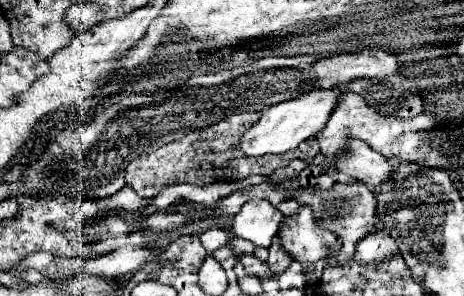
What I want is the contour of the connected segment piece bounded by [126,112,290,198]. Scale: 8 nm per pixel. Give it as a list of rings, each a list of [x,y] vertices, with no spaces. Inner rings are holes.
[[[240,112],[238,116],[228,116],[228,126],[226,126],[226,120],[220,120],[220,122],[212,124],[212,128],[188,132],[184,138],[180,138],[176,142],[170,142],[170,144],[164,144],[162,148],[154,150],[148,156],[132,160],[128,164],[128,168],[126,168],[126,184],[132,186],[138,196],[142,196],[142,198],[154,198],[156,196],[156,188],[164,188],[168,184],[182,184],[182,182],[186,182],[186,184],[204,186],[204,184],[222,182],[222,180],[232,182],[232,180],[244,180],[250,174],[270,174],[272,170],[286,166],[290,162],[288,156],[286,156],[284,162],[282,162],[282,156],[264,156],[260,160],[248,160],[248,156],[240,156],[240,160],[232,160],[232,156],[228,156],[228,152],[232,150],[232,144],[236,144],[236,140],[240,140],[240,132],[246,132],[248,124],[254,124],[256,120],[258,120],[256,112]]]

